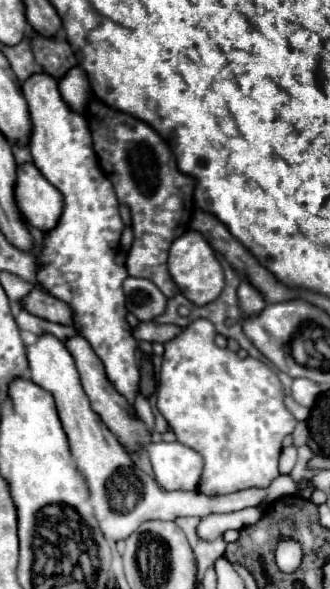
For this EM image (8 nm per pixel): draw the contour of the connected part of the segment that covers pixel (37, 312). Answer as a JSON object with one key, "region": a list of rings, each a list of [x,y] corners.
{"region":[[[33,288],[31,294],[27,294],[27,298],[23,298],[23,310],[31,312],[33,316],[45,318],[49,322],[71,324],[71,308],[65,302],[51,298],[51,294],[43,292],[41,288]]]}

